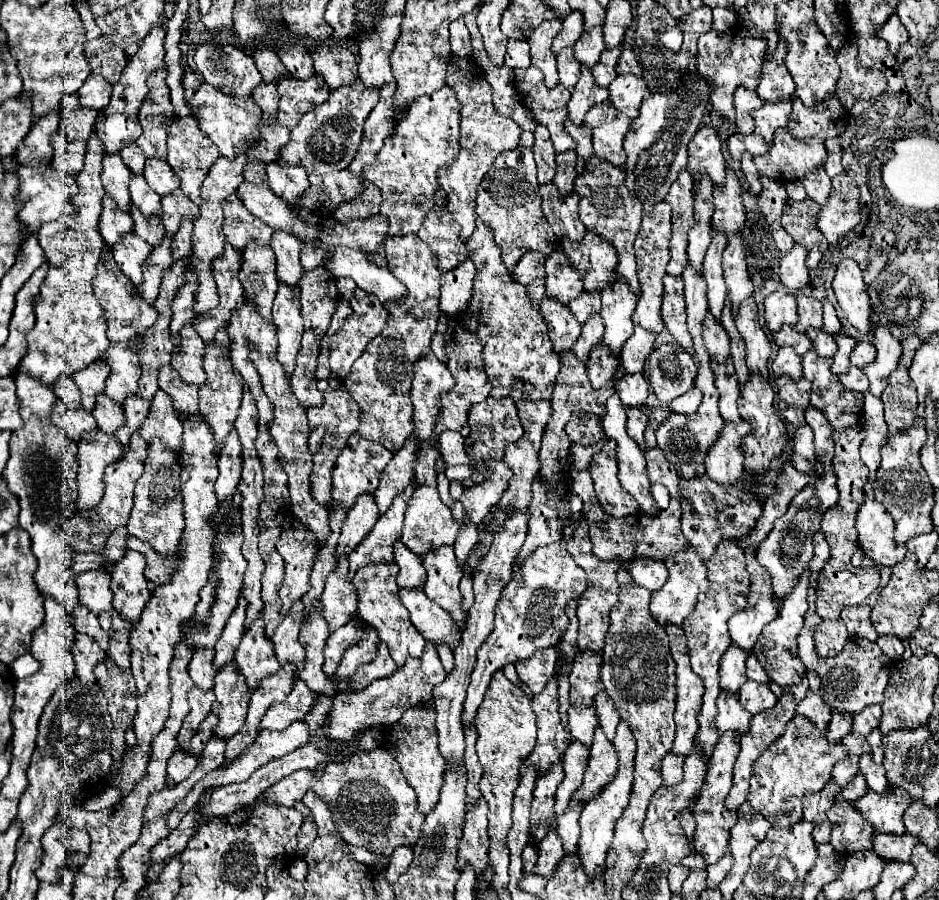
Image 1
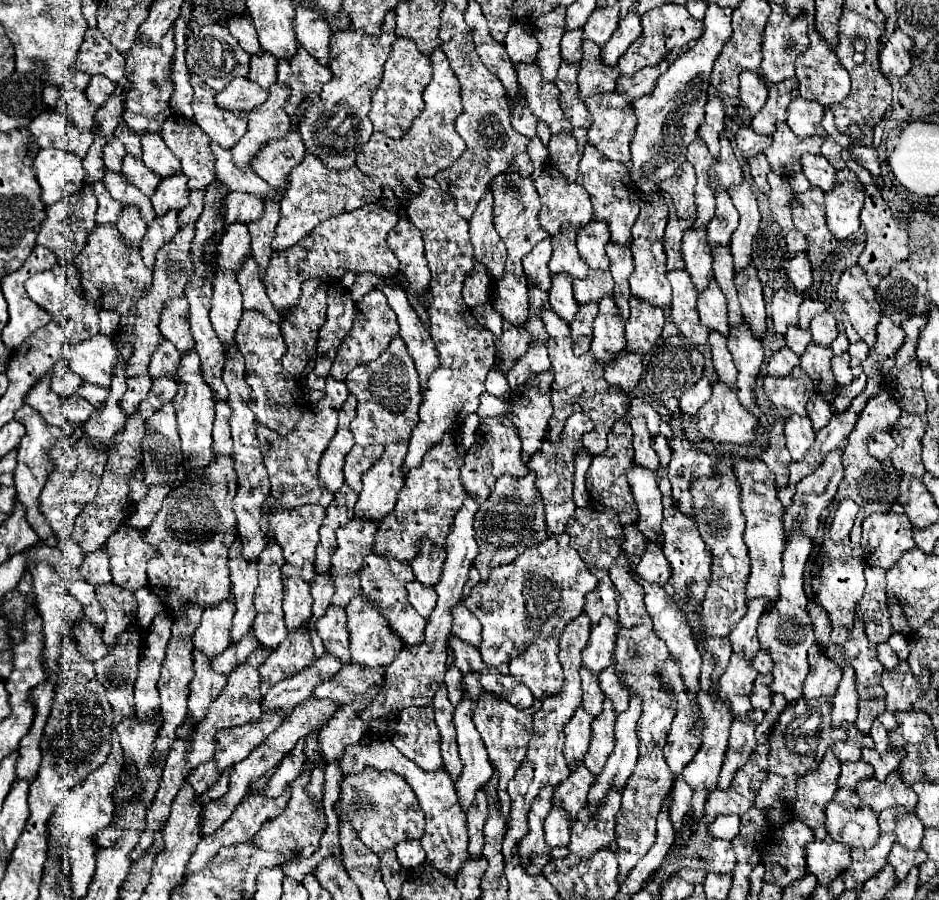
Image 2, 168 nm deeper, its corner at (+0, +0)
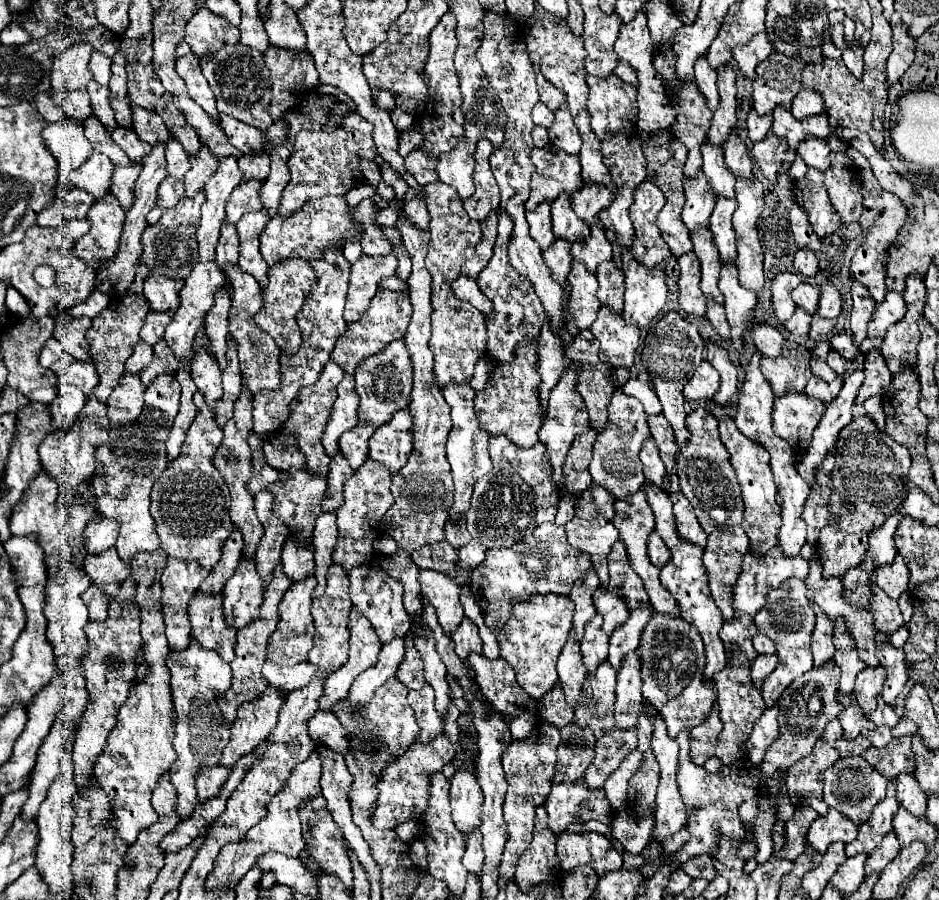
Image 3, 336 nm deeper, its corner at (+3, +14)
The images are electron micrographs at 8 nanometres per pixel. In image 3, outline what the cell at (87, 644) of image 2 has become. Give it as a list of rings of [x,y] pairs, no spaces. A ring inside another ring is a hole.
[[[91,586],[87,592],[83,592],[83,602],[89,610],[89,620],[91,622],[103,622],[105,616],[107,616],[107,606],[109,606],[109,600],[103,596],[103,592],[99,592],[99,588]]]

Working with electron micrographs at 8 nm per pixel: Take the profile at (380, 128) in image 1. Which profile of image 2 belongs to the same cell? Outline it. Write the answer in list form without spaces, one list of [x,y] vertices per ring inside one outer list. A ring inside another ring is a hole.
[[[398,38],[392,46],[390,58],[386,60],[382,84],[378,86],[378,90],[374,92],[374,98],[372,98],[372,110],[368,116],[374,124],[374,130],[402,138],[402,134],[406,130],[410,130],[414,118],[418,118],[418,114],[422,112],[422,106],[424,106],[422,92],[428,86],[430,78],[432,78],[430,58],[426,54],[422,54],[420,50],[416,50],[414,42],[410,42],[406,38]]]

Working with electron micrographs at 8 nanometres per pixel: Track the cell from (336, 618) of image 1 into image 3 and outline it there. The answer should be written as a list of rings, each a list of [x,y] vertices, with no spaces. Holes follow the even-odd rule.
[[[367,460],[345,484],[345,504],[337,512],[337,526],[339,526],[339,538],[333,552],[333,562],[341,566],[345,572],[351,572],[351,568],[365,564],[373,556],[373,540],[379,536],[379,518],[391,508],[393,496],[389,492],[391,486],[391,474],[381,464],[371,464]]]

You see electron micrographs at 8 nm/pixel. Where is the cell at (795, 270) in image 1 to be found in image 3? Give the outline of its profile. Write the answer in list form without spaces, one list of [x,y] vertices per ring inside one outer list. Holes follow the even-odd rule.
[[[811,248],[797,250],[797,254],[795,254],[795,270],[797,270],[797,274],[807,276],[807,278],[815,276],[817,270],[819,270],[817,266],[819,266],[819,258]]]

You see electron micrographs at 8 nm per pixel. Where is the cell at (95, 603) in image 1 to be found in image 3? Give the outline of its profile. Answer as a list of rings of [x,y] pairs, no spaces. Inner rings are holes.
[[[107,518],[101,522],[89,522],[85,526],[85,546],[89,554],[101,554],[113,548],[115,540],[117,540],[115,524],[111,524],[111,520]]]

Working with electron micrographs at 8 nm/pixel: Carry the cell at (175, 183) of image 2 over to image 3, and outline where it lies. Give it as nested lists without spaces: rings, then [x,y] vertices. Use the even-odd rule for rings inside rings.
[[[169,140],[165,144],[165,160],[167,160],[167,176],[175,180],[183,180],[189,170],[189,156],[177,140]]]

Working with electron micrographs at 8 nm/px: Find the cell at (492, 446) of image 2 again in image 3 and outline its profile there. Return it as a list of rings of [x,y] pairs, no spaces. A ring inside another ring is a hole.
[[[535,340],[523,344],[523,348],[515,352],[517,358],[511,364],[495,364],[487,386],[475,396],[479,426],[491,436],[505,434],[519,448],[531,448],[539,442],[537,432],[543,422],[539,416],[539,400],[535,400],[535,384],[539,384],[539,374],[535,372],[535,344]]]

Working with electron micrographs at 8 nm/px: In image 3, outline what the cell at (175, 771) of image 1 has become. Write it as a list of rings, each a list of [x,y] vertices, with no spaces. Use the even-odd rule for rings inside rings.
[[[215,764],[215,766],[203,766],[197,770],[197,794],[203,800],[215,796],[215,792],[219,792],[219,788],[223,786],[223,780],[227,778],[229,768],[223,764]]]

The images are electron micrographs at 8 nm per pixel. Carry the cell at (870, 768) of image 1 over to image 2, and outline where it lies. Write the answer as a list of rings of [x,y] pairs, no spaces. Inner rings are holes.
[[[864,748],[864,750],[862,750],[862,758],[864,758],[868,764],[872,764],[874,776],[876,776],[878,780],[886,780],[886,776],[900,766],[900,762],[902,762],[902,750],[888,750],[886,754],[880,754],[878,750]]]

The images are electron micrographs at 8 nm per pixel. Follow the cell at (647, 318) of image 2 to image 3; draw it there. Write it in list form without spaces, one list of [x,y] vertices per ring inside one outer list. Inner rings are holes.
[[[623,252],[625,274],[625,310],[623,320],[637,328],[647,326],[665,306],[667,286],[663,270],[643,268],[631,252]]]

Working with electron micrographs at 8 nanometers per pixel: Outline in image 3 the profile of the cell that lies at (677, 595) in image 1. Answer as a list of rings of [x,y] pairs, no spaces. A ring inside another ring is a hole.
[[[681,492],[669,494],[669,498],[673,502],[673,514],[675,514],[675,524],[677,524],[679,538],[683,542],[691,542],[695,546],[705,548],[707,546],[707,534],[703,532],[703,528],[695,520],[695,514],[691,512],[689,500]]]

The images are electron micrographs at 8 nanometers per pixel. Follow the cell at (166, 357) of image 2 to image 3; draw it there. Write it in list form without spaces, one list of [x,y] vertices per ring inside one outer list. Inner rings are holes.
[[[149,312],[145,326],[139,332],[141,340],[149,346],[161,342],[165,336],[165,328],[171,324],[171,320],[173,320],[173,312]]]

